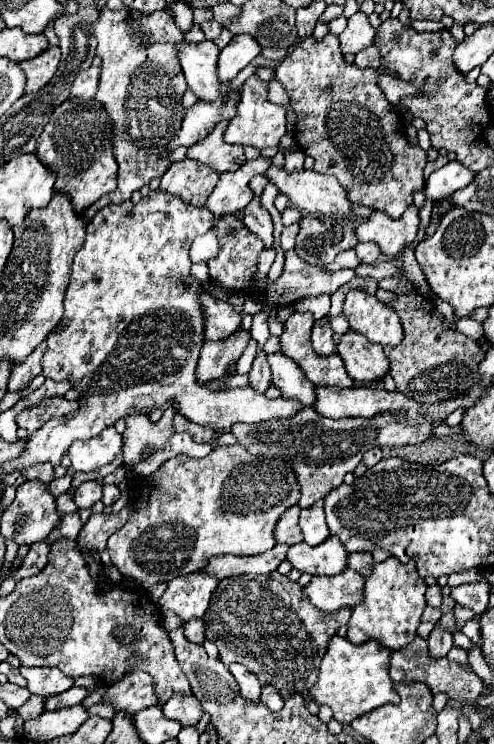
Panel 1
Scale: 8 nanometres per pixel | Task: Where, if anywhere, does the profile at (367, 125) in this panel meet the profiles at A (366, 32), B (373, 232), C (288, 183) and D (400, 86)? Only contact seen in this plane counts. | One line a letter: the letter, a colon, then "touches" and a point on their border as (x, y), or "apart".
A: touches (339, 45)
B: touches (390, 215)
C: touches (337, 181)
D: touches (381, 88)

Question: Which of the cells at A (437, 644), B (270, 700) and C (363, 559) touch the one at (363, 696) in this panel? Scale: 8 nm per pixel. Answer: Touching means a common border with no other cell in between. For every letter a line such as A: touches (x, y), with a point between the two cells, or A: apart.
A: apart
B: apart
C: apart

